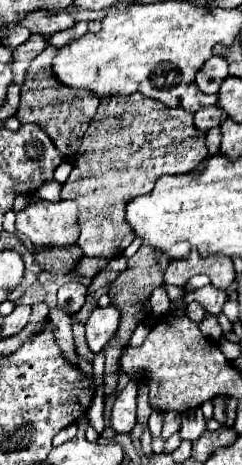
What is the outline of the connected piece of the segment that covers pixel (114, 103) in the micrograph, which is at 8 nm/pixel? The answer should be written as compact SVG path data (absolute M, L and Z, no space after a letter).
M134 93L132 97L110 97L108 101L100 101L100 107L98 107L98 113L92 121L92 125L88 127L88 133L84 135L82 139L82 145L74 157L74 169L68 177L68 181L62 185L62 199L74 199L74 201L80 201L80 237L78 237L78 247L84 251L84 255L88 257L106 257L106 259L112 259L116 255L120 255L136 237L134 229L128 225L126 221L126 205L138 197L138 195L144 195L144 193L150 193L156 185L156 181L162 177L162 175L186 175L190 171L194 171L206 157L208 157L208 149L206 149L206 133L196 129L194 127L194 115L184 111L184 109L172 109L172 107L166 107L164 103L160 101L152 101L140 93Z

